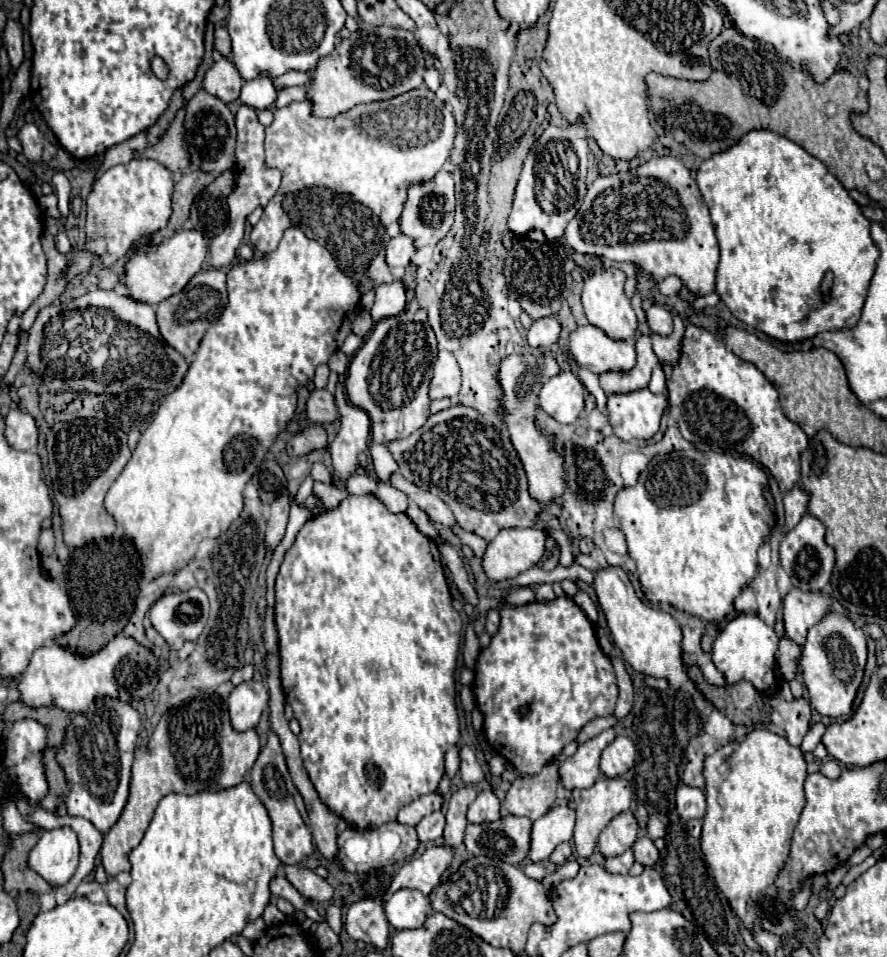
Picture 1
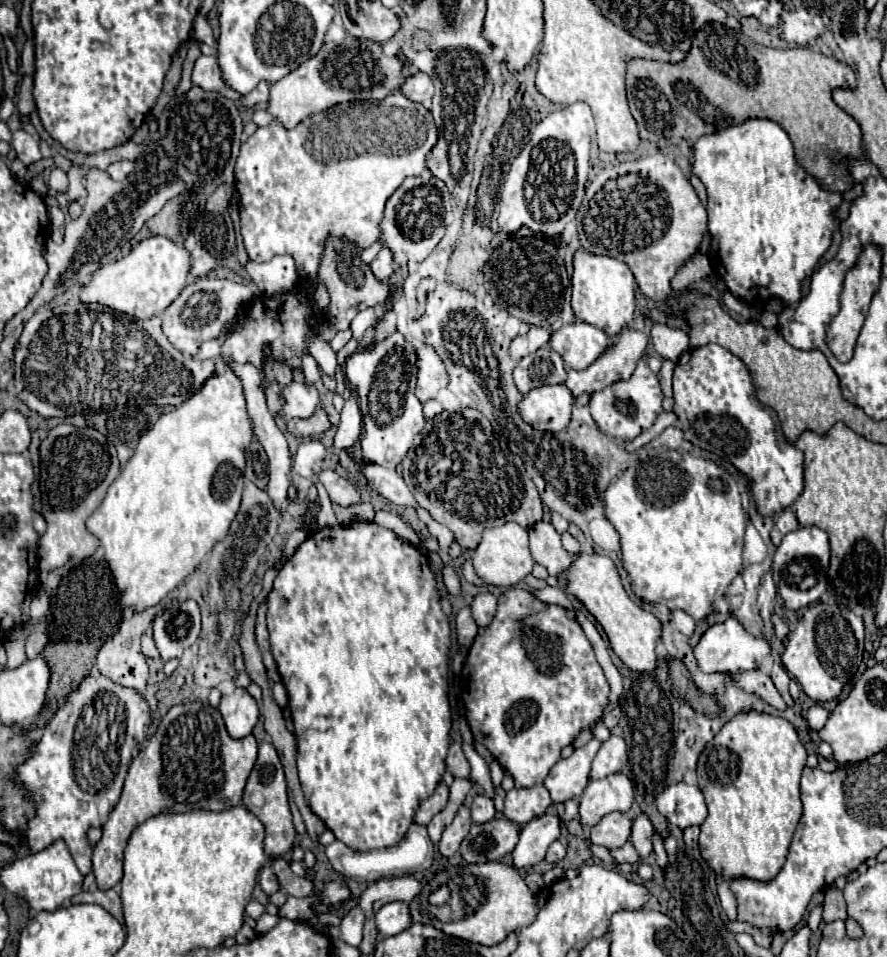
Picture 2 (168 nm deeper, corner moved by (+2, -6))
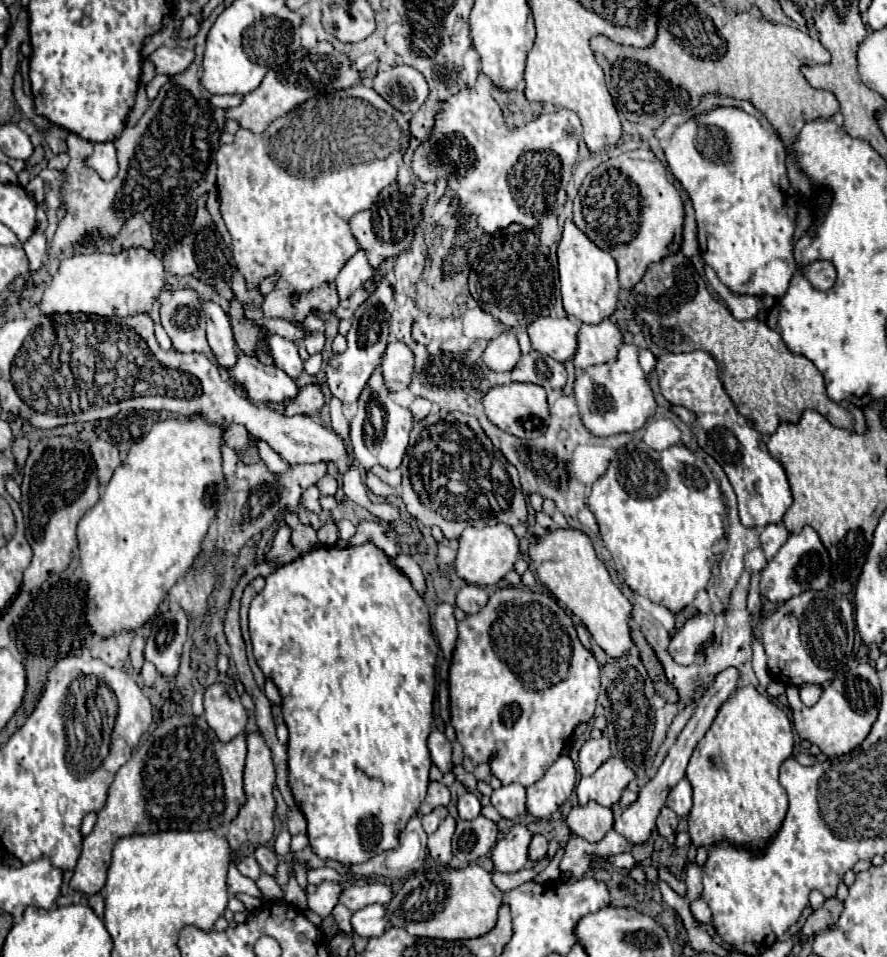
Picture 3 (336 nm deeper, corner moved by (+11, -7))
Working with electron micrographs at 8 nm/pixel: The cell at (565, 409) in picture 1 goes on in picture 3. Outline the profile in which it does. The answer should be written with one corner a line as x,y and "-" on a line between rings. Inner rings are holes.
521,382
497,384
483,396
483,408
491,424
495,424
503,432
513,434
517,438
541,436
545,432
547,418
549,418
547,392
537,384
521,384

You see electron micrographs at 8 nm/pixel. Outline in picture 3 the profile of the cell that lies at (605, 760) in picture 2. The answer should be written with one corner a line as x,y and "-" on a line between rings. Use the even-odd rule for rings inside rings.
589,738
583,742
579,750
577,770
581,772
581,776
591,776
609,756
611,756
611,748
607,738
599,738
599,740

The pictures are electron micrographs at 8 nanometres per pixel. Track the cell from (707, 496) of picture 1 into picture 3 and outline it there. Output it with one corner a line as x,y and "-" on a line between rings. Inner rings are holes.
631,442
619,448
609,462
607,472
593,484
587,506
599,524
603,544
615,560
615,570
635,594
677,614
707,586
715,564
711,548
725,534
721,518
723,502
719,498
719,482
709,466
695,458
685,446
669,446
663,452
655,452
645,442

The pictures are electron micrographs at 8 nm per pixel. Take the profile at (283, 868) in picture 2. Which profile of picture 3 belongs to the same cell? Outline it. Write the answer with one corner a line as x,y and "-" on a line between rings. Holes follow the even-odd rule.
257,846
257,848
255,848
255,858
257,858
259,866
261,866
261,868
263,868
267,874
275,876
277,856
275,856
275,852
273,852
271,848
267,848
267,846

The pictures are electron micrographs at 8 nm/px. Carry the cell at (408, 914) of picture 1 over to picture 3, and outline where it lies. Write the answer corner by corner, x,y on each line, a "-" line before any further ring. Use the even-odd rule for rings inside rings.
371,904
353,912
351,926
355,934
363,938
373,938
385,932
385,928
389,926
389,920
385,920
385,908
381,904

